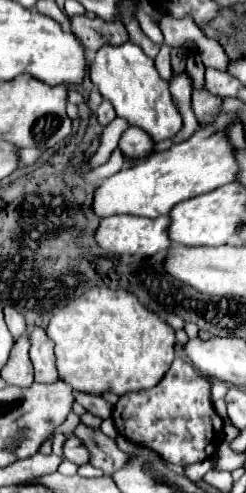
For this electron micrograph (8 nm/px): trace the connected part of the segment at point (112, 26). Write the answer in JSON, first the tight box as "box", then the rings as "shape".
{"box":[70,16,128,58],"shape":[[[72,16],[70,18],[70,30],[82,42],[88,58],[98,48],[102,48],[104,44],[120,46],[128,40],[128,32],[126,32],[122,22],[106,22],[106,20],[100,20],[100,18]]]}

